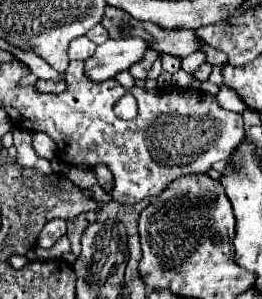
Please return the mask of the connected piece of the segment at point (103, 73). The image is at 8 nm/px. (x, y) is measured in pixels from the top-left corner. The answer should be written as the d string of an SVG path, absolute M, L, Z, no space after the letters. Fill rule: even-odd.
M123 38L123 40L107 40L97 46L95 54L87 58L85 70L87 78L95 82L103 82L113 78L117 72L129 70L129 66L143 58L147 50L147 42L143 38Z

